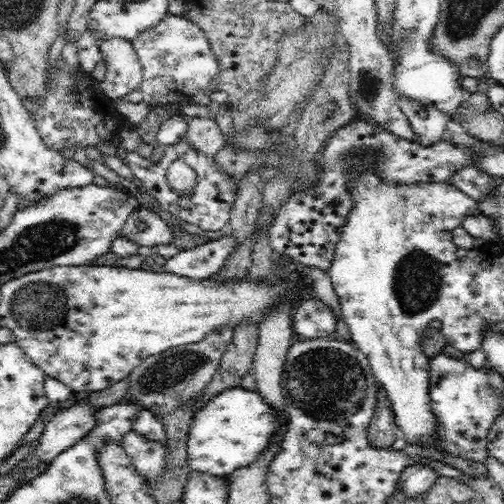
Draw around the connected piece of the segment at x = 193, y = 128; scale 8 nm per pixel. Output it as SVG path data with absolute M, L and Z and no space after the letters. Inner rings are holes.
M209 117L189 118L186 134L187 143L208 157L216 156L227 144L217 121Z

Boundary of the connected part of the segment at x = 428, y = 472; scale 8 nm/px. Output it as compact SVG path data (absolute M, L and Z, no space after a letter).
M423 460L420 463L406 467L400 474L400 489L408 495L408 497L417 497L425 495L434 482L436 482L438 471L432 469L429 465L430 461Z

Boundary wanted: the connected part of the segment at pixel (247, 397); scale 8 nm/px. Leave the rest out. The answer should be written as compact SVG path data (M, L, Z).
M242 387L230 388L216 394L212 400L194 412L188 430L186 448L191 471L224 477L232 470L252 464L266 450L274 434L284 434L287 418L283 418L258 391Z

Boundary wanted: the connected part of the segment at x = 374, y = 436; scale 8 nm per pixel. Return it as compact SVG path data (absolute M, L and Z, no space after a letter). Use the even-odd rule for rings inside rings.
M378 387L376 412L368 427L368 441L376 448L390 447L399 434L391 402L384 392L384 387Z

